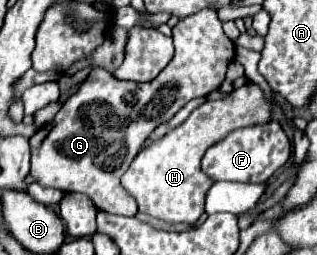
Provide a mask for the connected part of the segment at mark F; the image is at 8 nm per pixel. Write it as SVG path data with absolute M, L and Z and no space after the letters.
M278 121L260 123L254 127L242 127L232 131L222 139L222 143L214 143L202 157L202 171L210 175L214 181L238 181L238 183L262 183L274 175L292 155L292 143L284 133Z

